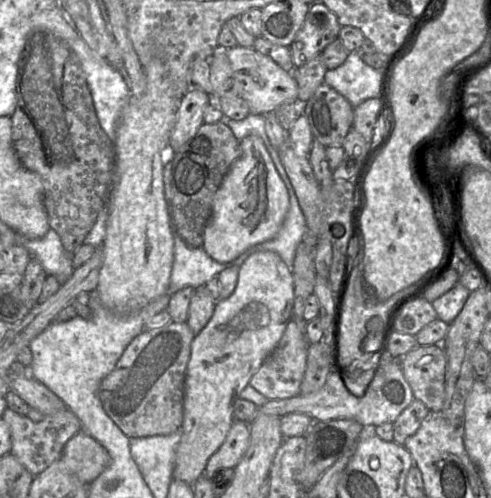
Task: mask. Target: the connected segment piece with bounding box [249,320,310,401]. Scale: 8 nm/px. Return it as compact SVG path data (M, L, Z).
M291 320L278 345L253 375L249 385L265 396L268 401L283 400L300 395L300 386L307 366L309 345L306 336Z

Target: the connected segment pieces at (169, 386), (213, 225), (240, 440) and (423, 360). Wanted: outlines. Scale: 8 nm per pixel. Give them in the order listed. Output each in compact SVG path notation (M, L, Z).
M170 322L167 325L152 329L143 330L138 334L126 347L114 369L101 381L98 388L98 398L101 405L108 415L108 417L119 427L119 429L130 439L138 437L148 437L155 435L170 435L176 431L179 431L183 424L183 414L184 414L184 383L186 376L186 369L188 361L191 354L191 345L195 335L190 329L187 322L176 323Z
M248 135L240 141L240 156L214 195L211 217L204 230L203 249L217 262L232 262L249 248L273 239L288 210L288 190L263 140L257 135Z
M234 420L225 441L210 457L203 475L213 479L221 469L234 469L250 445L250 423Z
M417 345L399 360L414 399L423 402L432 413L441 413L446 402L447 364L442 345Z

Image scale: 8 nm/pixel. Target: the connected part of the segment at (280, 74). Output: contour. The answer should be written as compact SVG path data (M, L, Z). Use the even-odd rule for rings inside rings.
M236 45L225 49L233 72L240 83L240 97L247 101L251 114L273 112L284 103L298 100L298 84L292 74L281 68L272 58L251 48Z

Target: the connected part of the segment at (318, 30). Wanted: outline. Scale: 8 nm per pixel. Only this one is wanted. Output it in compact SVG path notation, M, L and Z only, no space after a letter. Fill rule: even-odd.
M323 2L311 4L301 28L289 45L294 67L301 67L320 55L327 45L338 38L340 29L337 16Z

